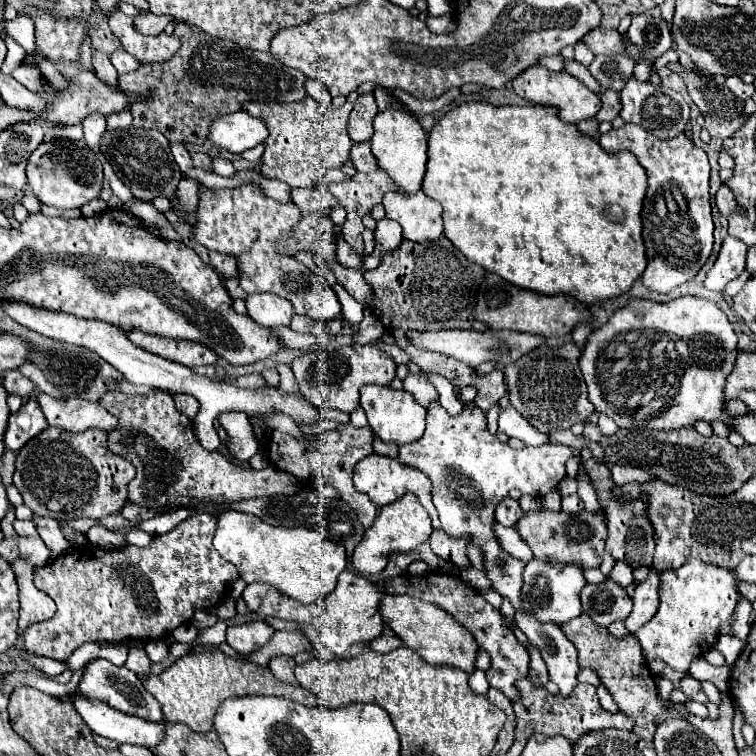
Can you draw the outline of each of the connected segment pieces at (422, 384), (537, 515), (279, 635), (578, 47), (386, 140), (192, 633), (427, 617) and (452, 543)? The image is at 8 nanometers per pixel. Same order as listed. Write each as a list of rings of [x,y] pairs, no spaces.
[[[409,374],[405,380],[403,380],[403,386],[407,392],[411,392],[415,396],[415,400],[421,404],[421,406],[433,406],[433,402],[439,402],[439,394],[437,390],[433,388],[433,384],[429,384],[425,378],[421,376],[415,376],[415,374]]]
[[[535,510],[525,512],[519,522],[515,524],[519,536],[529,544],[535,558],[547,558],[559,564],[575,564],[583,570],[597,568],[603,560],[605,540],[607,540],[607,524],[603,512],[589,514],[587,510],[579,514],[565,514],[565,512],[551,512],[551,510]]]
[[[275,632],[271,642],[267,642],[267,646],[263,646],[257,652],[248,655],[247,660],[259,666],[267,666],[269,660],[279,656],[279,654],[295,656],[297,652],[303,652],[303,650],[313,652],[313,644],[303,634],[299,634],[299,632]]]
[[[581,42],[575,44],[575,60],[577,60],[577,62],[581,62],[583,66],[589,66],[589,64],[593,62],[593,58],[595,58],[595,56],[591,54],[591,50],[587,50],[585,44],[581,44]]]
[[[389,108],[379,112],[373,122],[375,134],[371,138],[371,152],[377,160],[377,166],[389,174],[389,178],[399,186],[405,194],[415,194],[421,190],[421,182],[425,176],[425,162],[427,162],[427,136],[415,116]]]
[[[183,624],[179,628],[173,630],[173,640],[175,642],[181,642],[181,644],[187,644],[187,642],[195,642],[199,636],[199,630],[191,624]]]
[[[383,592],[379,614],[383,620],[391,626],[391,630],[403,640],[403,644],[411,650],[415,650],[421,658],[425,658],[431,664],[451,664],[465,672],[475,670],[475,652],[477,644],[469,630],[459,626],[445,610],[441,610],[435,604],[423,602],[409,594],[387,594]]]
[[[433,530],[429,544],[439,558],[455,564],[457,568],[471,568],[471,562],[467,558],[467,548],[473,544],[471,538],[451,538],[443,530]]]

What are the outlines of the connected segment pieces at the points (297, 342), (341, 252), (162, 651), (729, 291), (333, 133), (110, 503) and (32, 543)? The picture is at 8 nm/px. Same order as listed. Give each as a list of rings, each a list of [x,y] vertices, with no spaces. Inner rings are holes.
[[[289,327],[270,328],[276,336],[281,338],[281,341],[287,348],[308,350],[312,345],[318,343],[318,337],[313,335],[298,334]]]
[[[339,240],[337,242],[337,262],[343,262],[343,266],[347,264],[353,270],[361,270],[363,254],[357,254],[345,240]]]
[[[159,640],[159,642],[147,642],[145,650],[147,650],[151,662],[157,664],[157,660],[165,660],[165,656],[169,654],[169,644],[163,642],[163,640]]]
[[[745,270],[745,272],[741,272],[741,274],[739,274],[735,280],[731,280],[731,282],[725,286],[725,294],[733,298],[733,296],[735,296],[735,294],[737,294],[737,292],[743,288],[743,284],[747,282],[747,278],[749,278],[749,276],[751,276],[751,274],[749,274],[747,270]]]
[[[307,94],[303,102],[277,104],[277,102],[247,102],[243,106],[249,114],[261,118],[269,126],[269,138],[265,140],[265,154],[261,172],[267,178],[277,178],[291,188],[317,188],[317,180],[331,168],[341,168],[353,146],[347,134],[347,122],[333,122],[333,114],[349,114],[351,102],[343,106],[321,106],[313,96]]]
[[[47,426],[43,434],[31,438],[17,454],[17,472],[13,476],[13,484],[25,504],[37,516],[47,516],[57,522],[83,516],[97,520],[107,514],[117,514],[127,502],[127,484],[135,478],[135,468],[127,458],[113,454],[105,440],[103,430],[71,434],[57,426]],[[47,472],[51,472],[51,476],[45,476]]]
[[[39,536],[19,538],[19,552],[21,552],[21,558],[25,562],[31,562],[35,568],[47,566],[47,562],[51,562],[51,552]]]

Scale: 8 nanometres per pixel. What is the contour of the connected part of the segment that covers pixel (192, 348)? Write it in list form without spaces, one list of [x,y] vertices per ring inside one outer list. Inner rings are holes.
[[[131,330],[131,334],[127,334],[129,340],[151,352],[157,354],[165,360],[183,364],[187,368],[197,368],[197,366],[205,366],[205,364],[215,364],[217,356],[213,354],[213,350],[209,350],[207,346],[201,346],[197,342],[179,342],[173,338],[161,338],[161,336],[153,336],[153,334],[143,334],[141,330]]]

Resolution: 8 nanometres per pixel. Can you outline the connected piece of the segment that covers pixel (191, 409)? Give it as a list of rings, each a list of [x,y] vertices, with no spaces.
[[[177,394],[177,396],[173,396],[173,400],[175,400],[175,408],[181,412],[181,414],[185,414],[187,418],[195,418],[197,416],[197,412],[199,412],[199,402],[197,402],[197,398],[191,398],[189,394]]]

